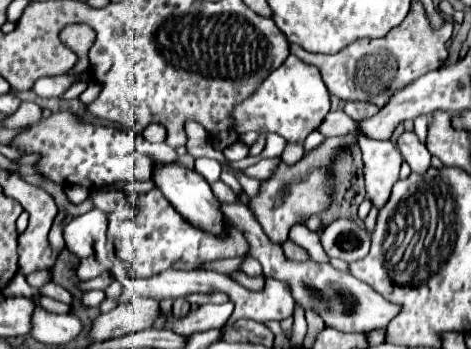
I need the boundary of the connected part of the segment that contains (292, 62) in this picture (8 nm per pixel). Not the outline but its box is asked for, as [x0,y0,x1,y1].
[233,55,329,165]

